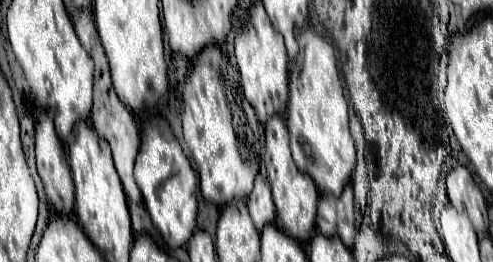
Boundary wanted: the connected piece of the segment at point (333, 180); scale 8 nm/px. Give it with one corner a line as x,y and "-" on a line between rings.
312,29
298,31
300,53
290,73
290,99
286,125
296,167
308,173
320,193
338,197
356,167
356,147
348,129
348,103
336,69
332,45

